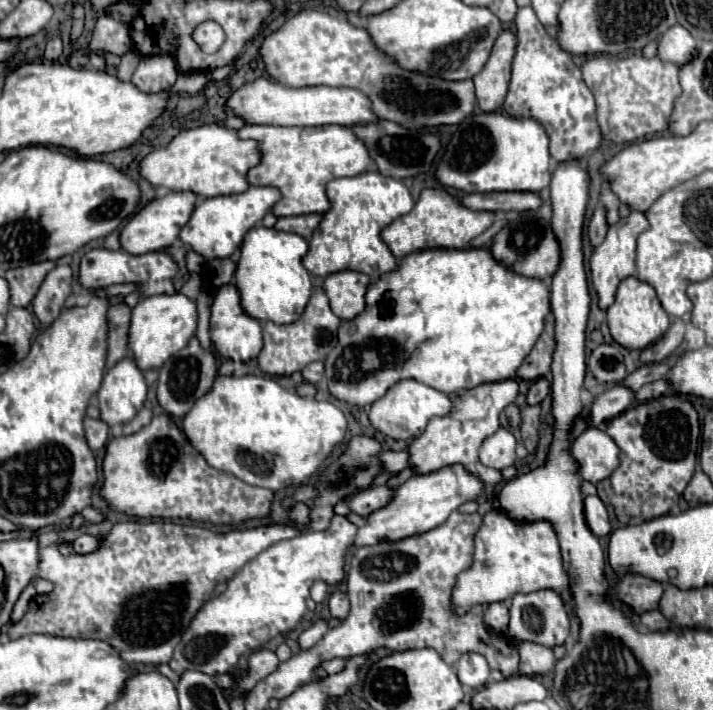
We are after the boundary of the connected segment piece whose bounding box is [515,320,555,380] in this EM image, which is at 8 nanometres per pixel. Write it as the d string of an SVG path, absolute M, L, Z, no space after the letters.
M547 320L545 322L545 330L539 336L537 344L533 346L533 350L529 352L529 356L525 358L525 362L519 366L517 370L517 378L521 380L537 380L541 376L545 376L551 368L551 356L555 350L555 338L553 338L553 322Z

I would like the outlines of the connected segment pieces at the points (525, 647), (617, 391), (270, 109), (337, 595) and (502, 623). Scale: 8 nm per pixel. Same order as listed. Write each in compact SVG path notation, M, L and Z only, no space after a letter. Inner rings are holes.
M519 642L519 672L521 674L547 674L553 670L553 650L535 642Z
M613 386L611 390L595 398L585 422L589 428L597 428L601 422L609 422L617 414L625 412L631 404L633 404L633 392L625 386Z
M257 78L243 84L235 90L225 110L243 118L245 124L269 124L269 126L325 126L325 124L367 124L375 122L371 112L371 102L353 88L331 88L331 86L313 86L313 88L289 88L273 82L269 78Z
M335 590L329 596L329 610L331 610L331 616L345 618L347 612L349 612L349 598L347 598L347 594L341 592L341 590Z
M493 602L485 610L485 624L495 634L507 634L509 624L509 608L505 602Z

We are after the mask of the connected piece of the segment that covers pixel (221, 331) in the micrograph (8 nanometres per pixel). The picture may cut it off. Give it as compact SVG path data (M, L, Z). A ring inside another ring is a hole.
M225 284L219 288L213 304L211 304L211 316L209 316L209 332L211 332L211 342L213 348L223 356L231 360L251 360L261 352L263 338L261 338L261 324L247 316L239 304L239 292L235 286Z

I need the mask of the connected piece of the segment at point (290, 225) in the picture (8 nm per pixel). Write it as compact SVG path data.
M307 214L307 216L289 216L289 218L279 218L275 224L275 230L283 230L283 232L293 232L299 234L303 238L311 238L311 232L315 230L315 226L319 224L321 214Z

